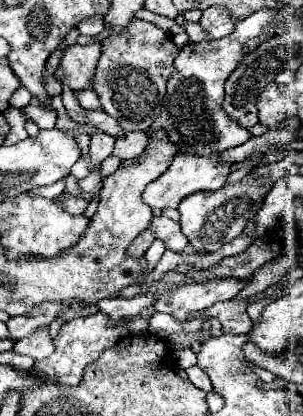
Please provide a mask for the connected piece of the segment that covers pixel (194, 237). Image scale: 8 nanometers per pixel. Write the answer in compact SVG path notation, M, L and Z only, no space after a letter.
M281 160L281 162L267 164L267 166L257 166L241 182L225 184L219 190L203 190L203 192L195 192L195 194L187 196L179 204L179 212L181 212L179 224L181 224L183 234L189 238L191 246L195 248L195 252L199 252L199 254L215 252L223 244L227 244L233 238L237 238L239 234L243 234L243 230L247 228L247 222L253 220L255 214L261 210L263 200L271 192L273 184L283 176L287 176L287 174L285 174L285 164Z

